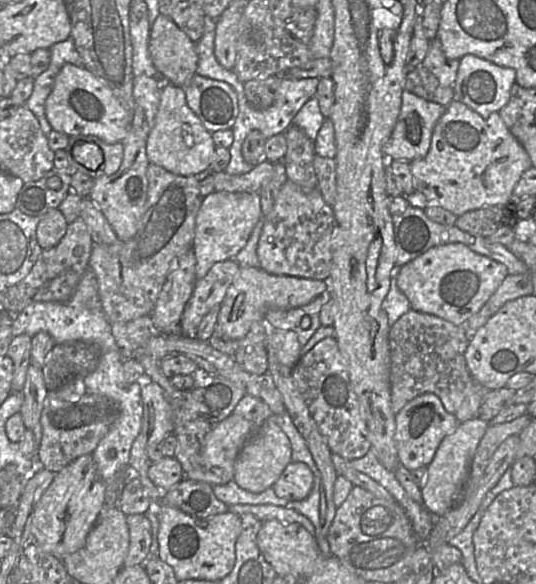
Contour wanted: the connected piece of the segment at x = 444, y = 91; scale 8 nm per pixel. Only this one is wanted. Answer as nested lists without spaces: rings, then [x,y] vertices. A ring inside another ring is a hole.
[[[422,65],[407,73],[405,89],[444,107],[447,107],[455,99],[453,87],[442,86],[438,79]]]

